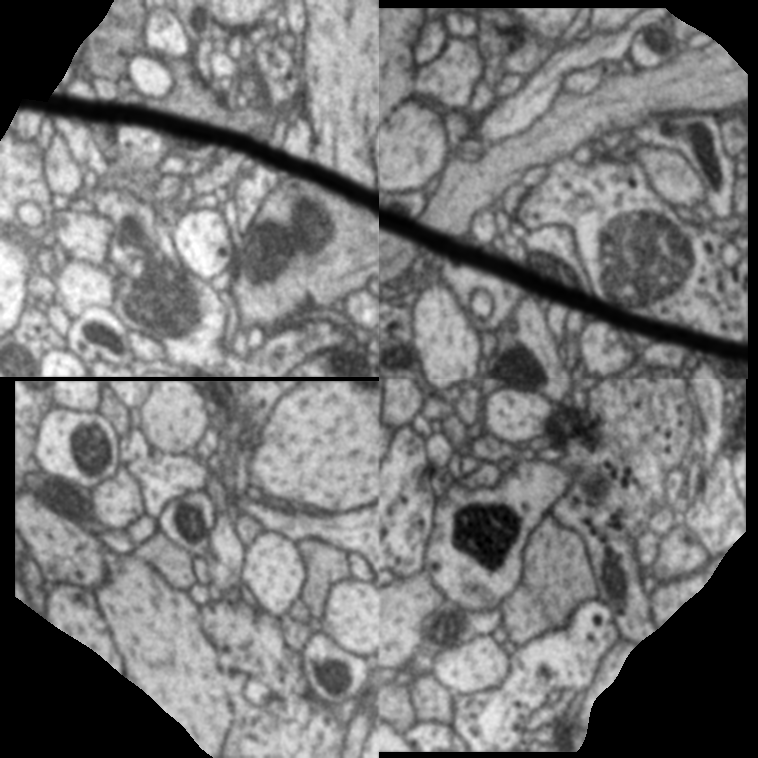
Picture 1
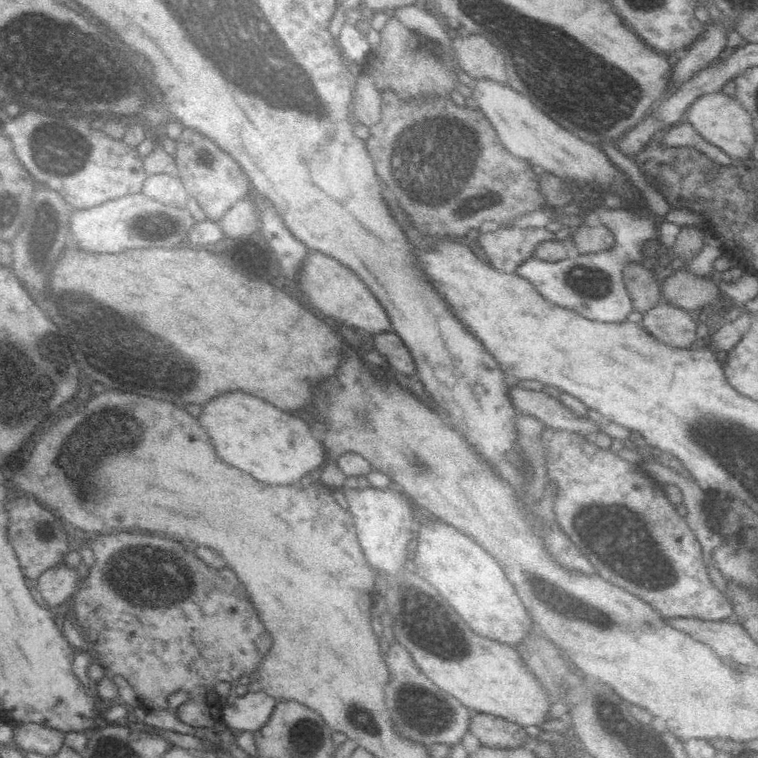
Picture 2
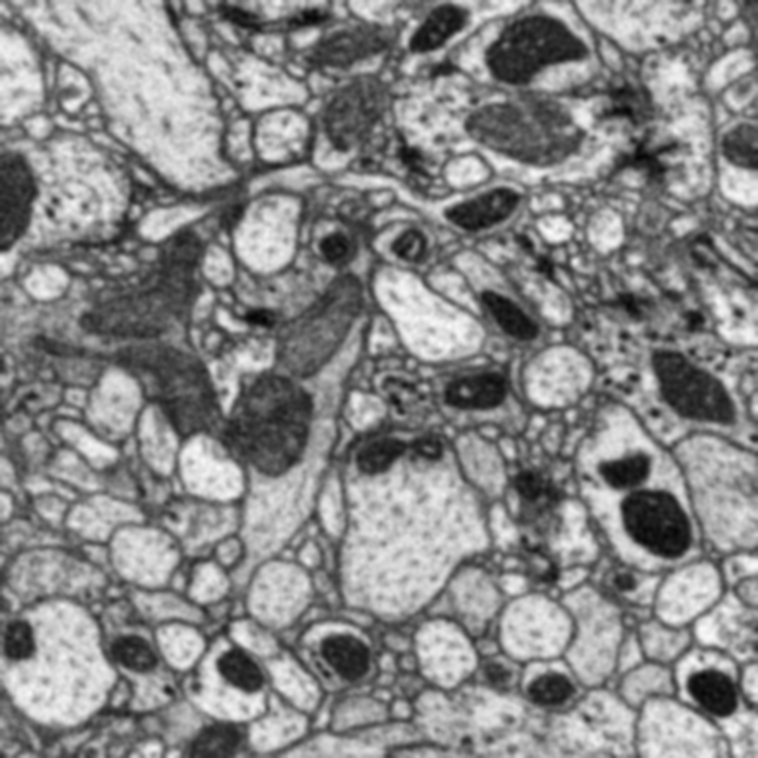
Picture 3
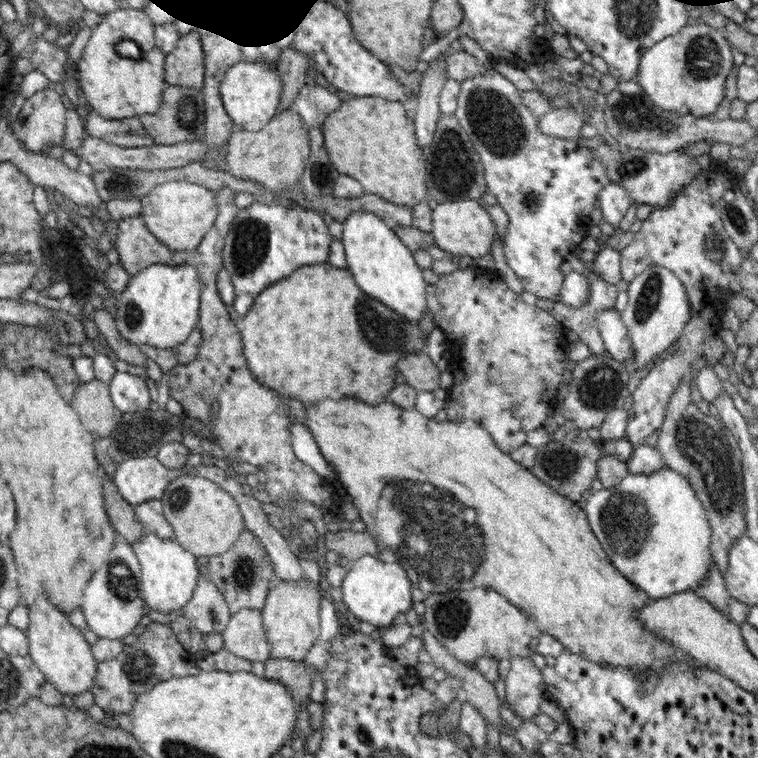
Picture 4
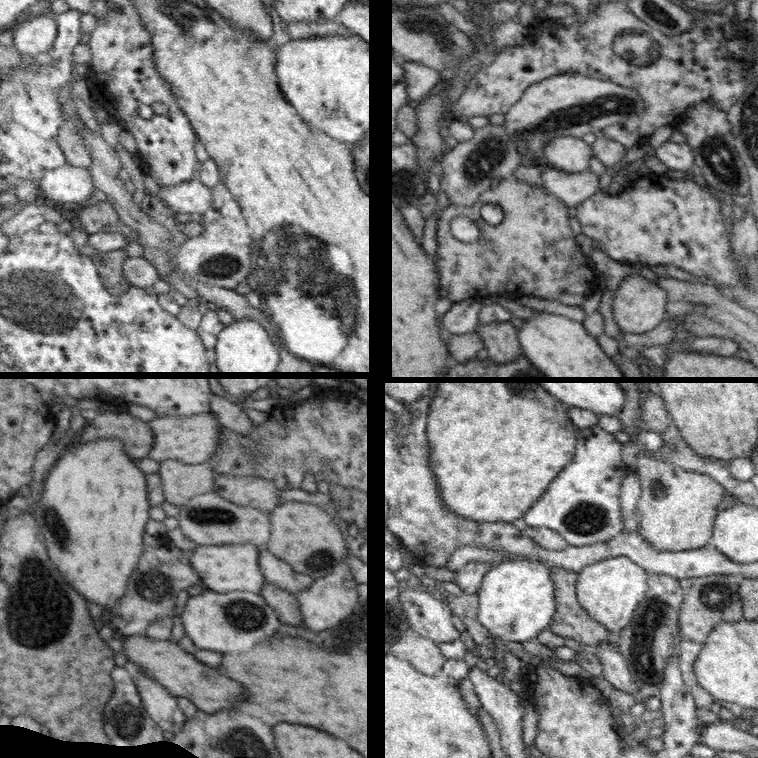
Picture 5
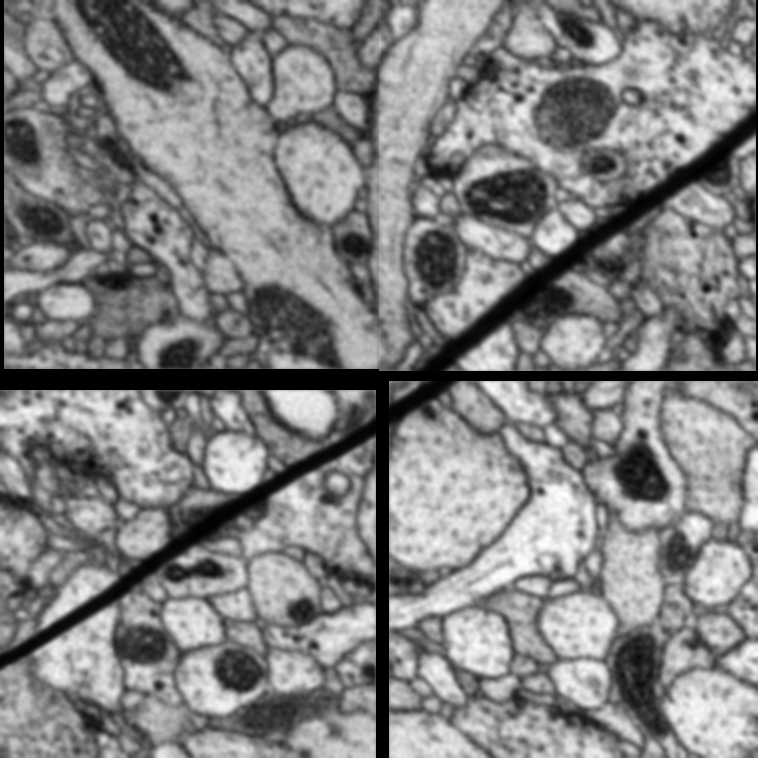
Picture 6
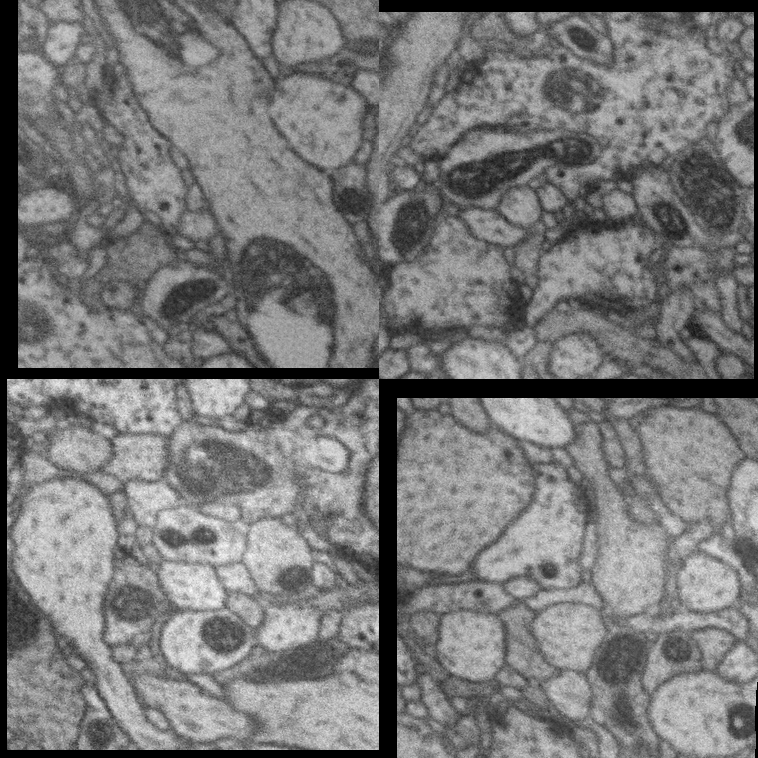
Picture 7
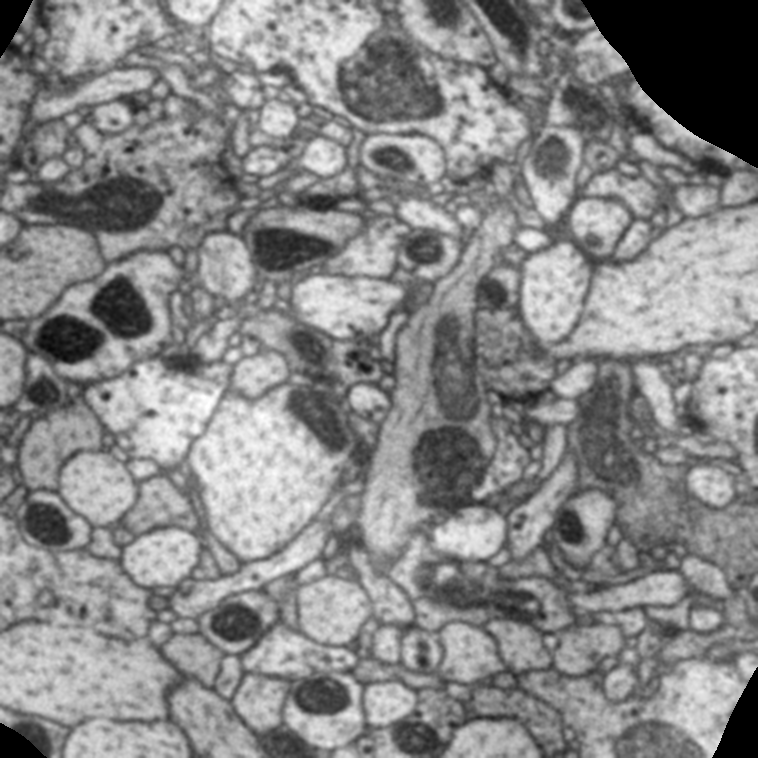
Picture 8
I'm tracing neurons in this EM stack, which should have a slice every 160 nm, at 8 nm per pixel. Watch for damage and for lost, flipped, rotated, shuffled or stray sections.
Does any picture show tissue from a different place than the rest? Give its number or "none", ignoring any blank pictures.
2

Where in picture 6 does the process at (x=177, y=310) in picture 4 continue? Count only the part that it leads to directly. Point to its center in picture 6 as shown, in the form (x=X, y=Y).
(x=476, y=640)

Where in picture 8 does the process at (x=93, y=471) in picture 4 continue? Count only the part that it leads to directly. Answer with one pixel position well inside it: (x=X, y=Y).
(x=65, y=676)

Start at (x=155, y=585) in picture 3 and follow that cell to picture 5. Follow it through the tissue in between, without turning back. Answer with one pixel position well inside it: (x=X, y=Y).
(x=180, y=482)

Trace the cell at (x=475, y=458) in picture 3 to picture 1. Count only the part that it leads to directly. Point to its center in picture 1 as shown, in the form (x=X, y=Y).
(x=402, y=400)

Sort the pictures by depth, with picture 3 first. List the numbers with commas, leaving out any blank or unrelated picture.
3, 8, 1, 6, 7, 5, 4

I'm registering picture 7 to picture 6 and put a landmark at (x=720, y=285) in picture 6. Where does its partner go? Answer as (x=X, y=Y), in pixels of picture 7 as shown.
(x=710, y=312)

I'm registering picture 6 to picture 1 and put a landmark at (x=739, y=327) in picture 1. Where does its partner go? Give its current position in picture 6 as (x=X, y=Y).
(x=681, y=123)

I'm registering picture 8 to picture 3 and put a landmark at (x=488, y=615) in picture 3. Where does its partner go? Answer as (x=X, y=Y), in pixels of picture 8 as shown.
(x=154, y=509)

